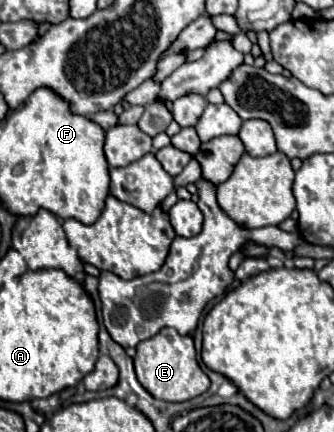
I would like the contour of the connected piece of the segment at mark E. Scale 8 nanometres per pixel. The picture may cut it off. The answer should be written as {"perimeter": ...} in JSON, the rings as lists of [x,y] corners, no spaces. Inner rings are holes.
{"perimeter":[[[163,328],[153,338],[147,338],[137,344],[137,354],[133,358],[135,372],[143,388],[165,402],[185,402],[209,388],[209,378],[201,370],[191,336],[181,336],[171,328]]]}

